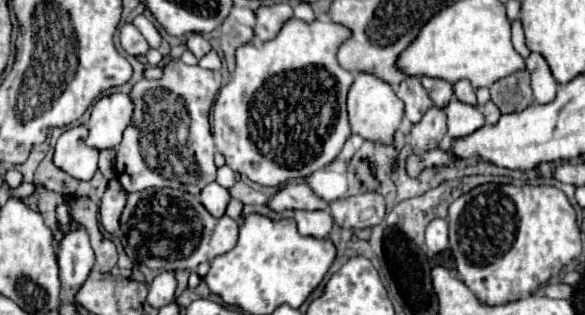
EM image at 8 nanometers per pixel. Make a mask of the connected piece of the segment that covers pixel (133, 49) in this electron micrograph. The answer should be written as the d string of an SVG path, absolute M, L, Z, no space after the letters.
M124 24L122 26L120 42L122 42L122 48L132 56L140 56L140 54L146 54L150 50L148 42L144 40L144 36L140 34L140 30L134 24Z

